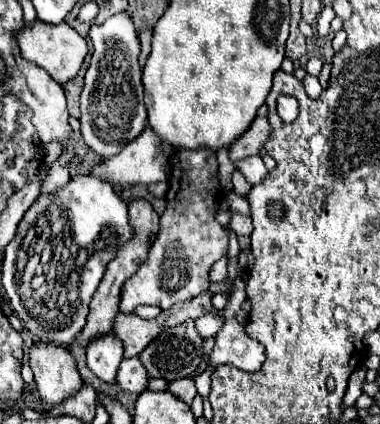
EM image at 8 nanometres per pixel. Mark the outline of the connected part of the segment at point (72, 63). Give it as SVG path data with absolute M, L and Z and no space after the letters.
M34 20L34 24L25 25L17 33L16 40L22 57L34 62L36 66L44 68L58 84L72 80L78 74L78 70L82 68L82 62L88 54L86 40L66 22L60 22L56 26L48 26L46 22Z

